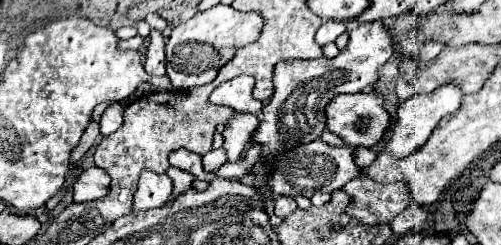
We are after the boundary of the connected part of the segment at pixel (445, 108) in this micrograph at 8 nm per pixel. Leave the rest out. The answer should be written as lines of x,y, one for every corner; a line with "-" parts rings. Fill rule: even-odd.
447,84
447,86
439,86
431,94
415,94
409,100
401,102
399,110
397,110
397,122
389,134
387,144
385,144
385,152
389,152
391,156
395,156
399,160
409,156
417,146
427,142
427,138
431,136
431,132
435,130
435,126
439,124
439,120
443,116
447,116
459,108
461,96
463,96
463,92
455,84

